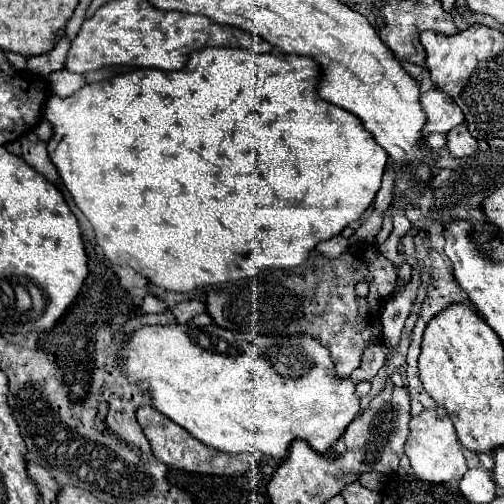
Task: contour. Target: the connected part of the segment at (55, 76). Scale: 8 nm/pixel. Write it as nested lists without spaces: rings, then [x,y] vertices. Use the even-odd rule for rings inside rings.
[[[62,69],[62,71],[56,71],[50,75],[50,83],[52,83],[52,91],[58,97],[70,97],[72,93],[76,93],[78,89],[82,89],[86,85],[86,79],[84,79],[84,75],[74,75],[74,73]]]

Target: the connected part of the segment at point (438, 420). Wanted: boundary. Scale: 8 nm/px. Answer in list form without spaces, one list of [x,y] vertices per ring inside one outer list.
[[[442,407],[424,409],[418,417],[410,419],[410,435],[406,441],[406,455],[410,459],[414,475],[422,481],[456,483],[468,471],[466,457],[460,451],[460,441],[456,437],[454,425]]]

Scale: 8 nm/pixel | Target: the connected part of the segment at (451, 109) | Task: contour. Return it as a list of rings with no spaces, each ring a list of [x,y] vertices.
[[[430,89],[422,95],[420,99],[426,115],[428,115],[428,123],[424,127],[424,133],[448,133],[452,127],[460,125],[464,121],[464,115],[460,111],[460,107],[452,101],[452,97],[448,97],[444,91],[440,89]]]

